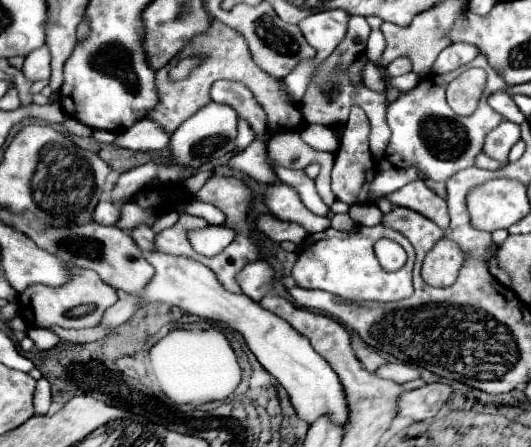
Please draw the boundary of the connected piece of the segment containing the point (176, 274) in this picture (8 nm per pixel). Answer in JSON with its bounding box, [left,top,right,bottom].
[141,251,347,425]

